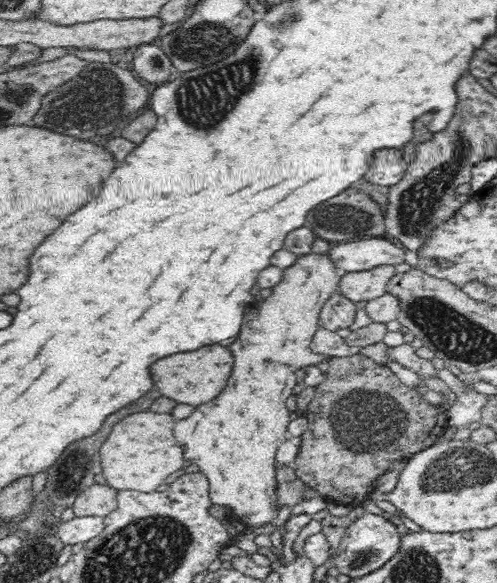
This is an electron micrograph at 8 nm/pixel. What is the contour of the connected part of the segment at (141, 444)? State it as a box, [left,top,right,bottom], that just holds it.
[102,411,186,493]

